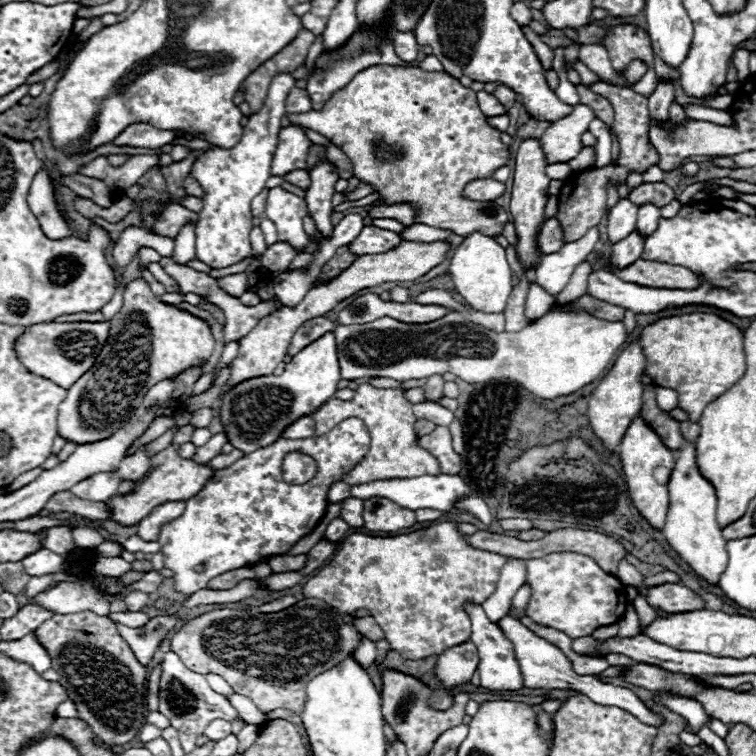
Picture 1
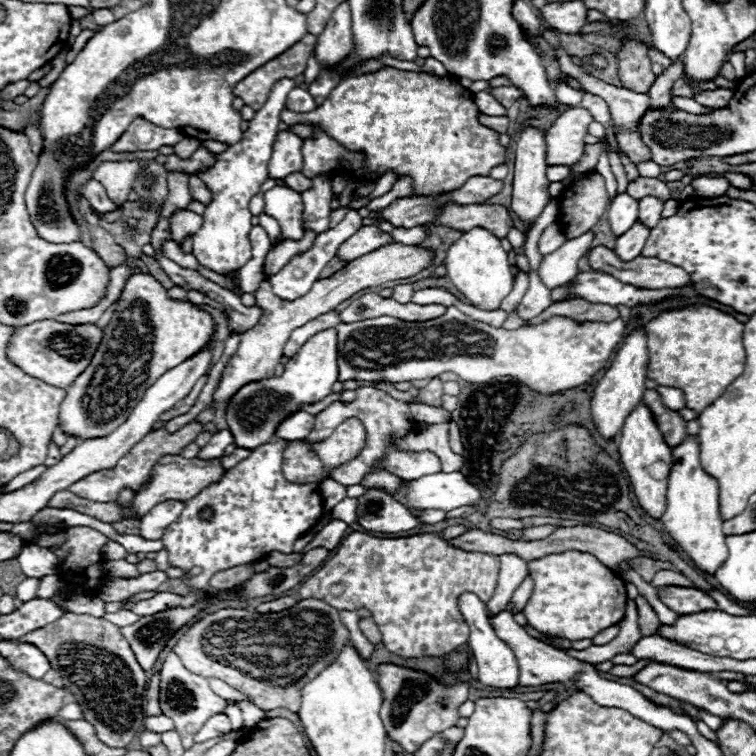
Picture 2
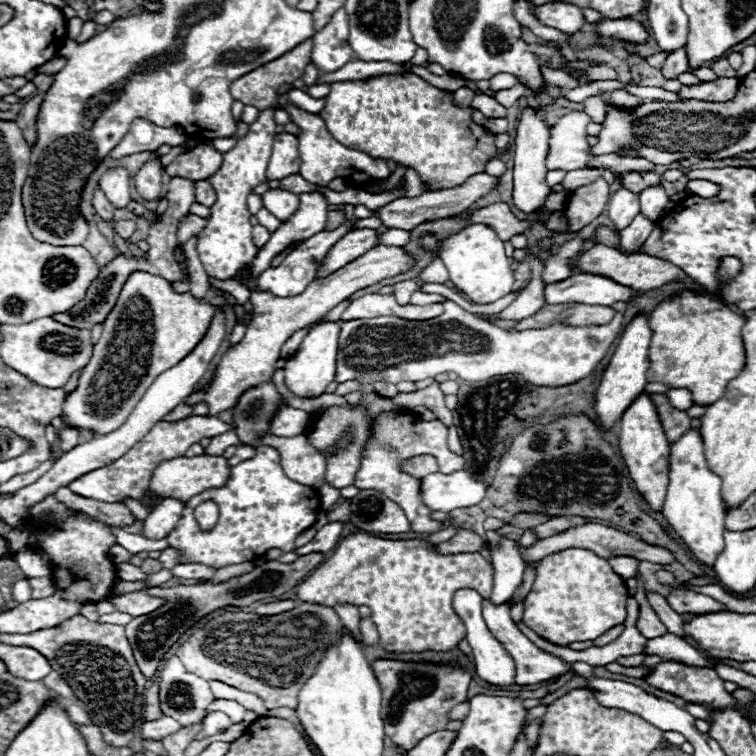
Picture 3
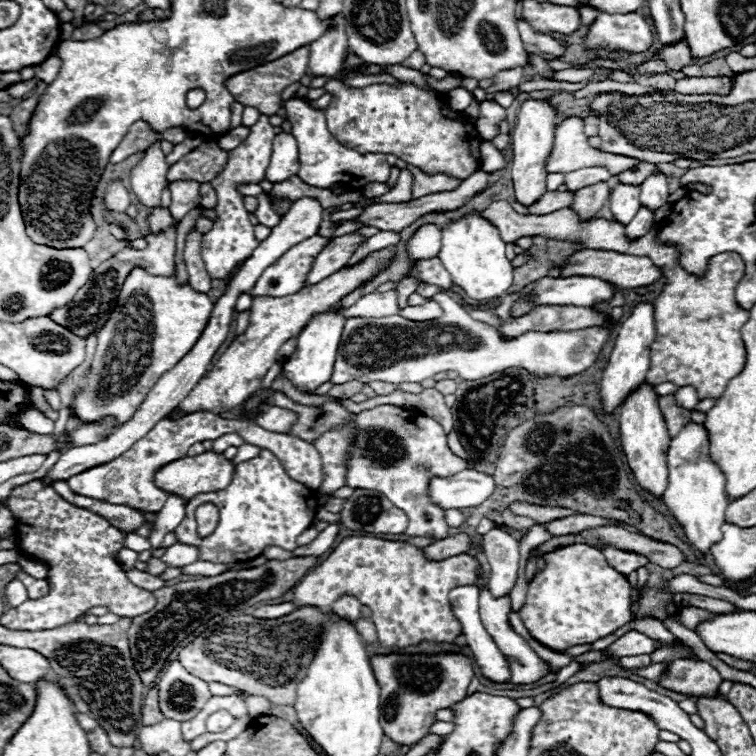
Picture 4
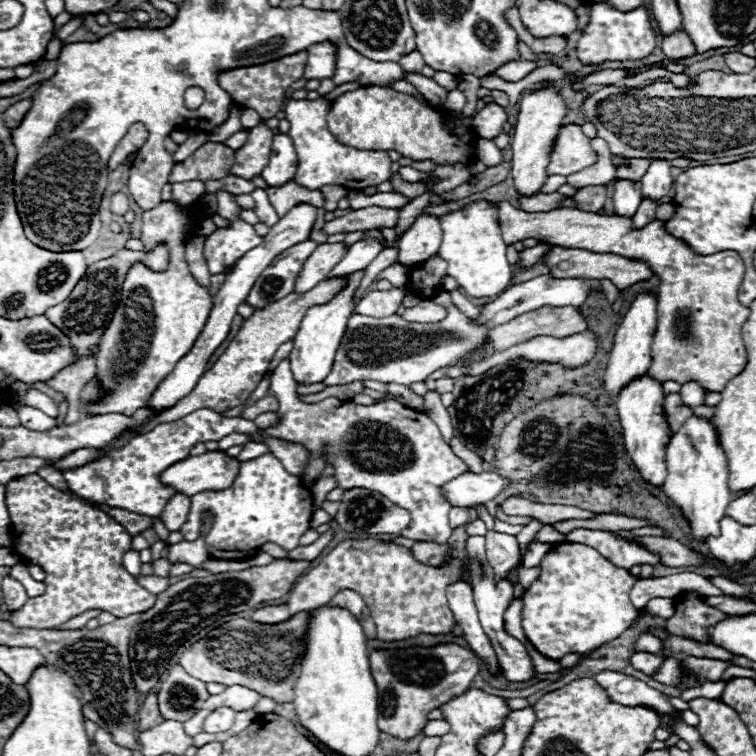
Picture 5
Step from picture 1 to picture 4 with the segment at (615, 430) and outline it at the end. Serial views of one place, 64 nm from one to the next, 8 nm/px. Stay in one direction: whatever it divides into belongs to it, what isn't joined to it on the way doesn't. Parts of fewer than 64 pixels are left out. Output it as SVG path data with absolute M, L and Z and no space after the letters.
M638 302L630 316L620 324L618 336L614 342L614 350L608 358L608 364L602 374L600 382L600 396L602 396L602 406L606 412L616 410L624 398L644 382L646 372L650 368L650 344L654 342L656 336L656 326L654 326L654 306L650 302Z

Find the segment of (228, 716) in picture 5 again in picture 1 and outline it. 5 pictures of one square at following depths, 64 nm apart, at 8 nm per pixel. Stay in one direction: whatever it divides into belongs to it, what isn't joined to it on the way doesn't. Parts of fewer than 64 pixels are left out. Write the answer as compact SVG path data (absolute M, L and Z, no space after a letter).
M220 718L212 720L203 733L211 740L222 740L230 734L230 722Z

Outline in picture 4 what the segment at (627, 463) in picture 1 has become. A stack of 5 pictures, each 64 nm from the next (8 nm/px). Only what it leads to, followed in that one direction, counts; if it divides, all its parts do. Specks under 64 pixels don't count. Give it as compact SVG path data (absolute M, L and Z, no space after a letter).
M644 382L640 388L632 390L632 394L618 408L618 422L620 422L622 450L628 458L628 466L632 468L638 484L648 492L652 492L654 496L662 496L668 484L666 450L670 444L670 434L658 406L658 394L654 392L652 384Z

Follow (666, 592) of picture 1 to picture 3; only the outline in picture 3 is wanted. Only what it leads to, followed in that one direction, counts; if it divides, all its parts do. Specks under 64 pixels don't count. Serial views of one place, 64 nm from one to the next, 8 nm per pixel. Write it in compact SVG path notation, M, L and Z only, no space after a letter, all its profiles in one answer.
M682 588L674 590L666 600L668 600L670 608L676 610L678 614L684 614L684 612L706 614L706 612L722 612L722 610L726 610L726 606L716 602L714 598L704 596L704 594L696 594L696 592L690 592L690 590L682 590Z

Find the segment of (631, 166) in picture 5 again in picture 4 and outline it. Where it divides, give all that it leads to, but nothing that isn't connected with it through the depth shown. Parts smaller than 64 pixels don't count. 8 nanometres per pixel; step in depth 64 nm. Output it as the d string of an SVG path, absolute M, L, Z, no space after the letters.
M640 162L640 164L636 164L634 168L620 172L620 174L618 174L618 180L620 180L622 184L642 184L652 170L654 170L652 164Z

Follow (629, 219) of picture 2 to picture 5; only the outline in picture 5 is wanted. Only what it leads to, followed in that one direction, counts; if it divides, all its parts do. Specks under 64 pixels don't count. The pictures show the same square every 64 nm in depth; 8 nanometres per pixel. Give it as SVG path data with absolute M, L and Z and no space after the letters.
M618 180L614 184L614 192L612 192L612 202L614 202L614 212L618 216L626 216L632 218L636 208L642 202L642 184L640 182L626 182L626 180Z

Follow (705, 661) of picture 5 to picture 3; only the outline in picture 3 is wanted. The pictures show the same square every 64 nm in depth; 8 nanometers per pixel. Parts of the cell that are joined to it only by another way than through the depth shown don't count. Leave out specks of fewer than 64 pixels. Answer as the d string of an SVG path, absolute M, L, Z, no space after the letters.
M660 662L654 666L652 674L646 680L660 690L684 698L686 702L704 702L714 708L736 708L732 694L724 690L724 682L714 670L702 670L700 666L682 666L682 662Z

